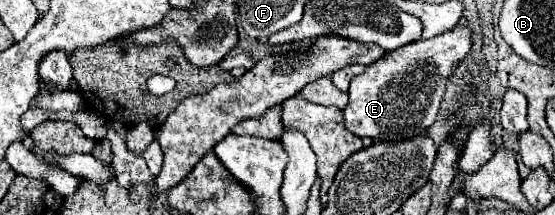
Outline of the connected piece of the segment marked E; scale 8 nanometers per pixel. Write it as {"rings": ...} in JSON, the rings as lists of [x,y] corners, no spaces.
{"rings":[[[459,20],[459,24],[445,34],[387,52],[377,64],[373,62],[363,74],[351,80],[349,104],[343,110],[345,128],[359,138],[371,138],[375,142],[403,142],[425,134],[437,118],[445,82],[469,50],[471,32],[465,20]]]}

